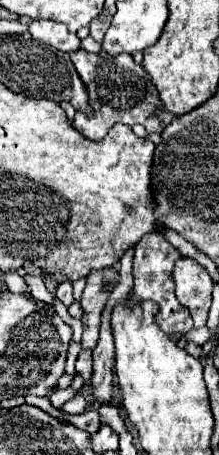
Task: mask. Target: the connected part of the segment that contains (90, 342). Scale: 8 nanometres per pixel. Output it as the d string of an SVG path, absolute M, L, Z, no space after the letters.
M115 265L105 267L105 269L95 269L87 277L87 287L81 297L81 307L83 307L83 347L93 349L97 345L99 337L99 323L101 323L101 311L113 291L113 287L119 283L119 273Z

